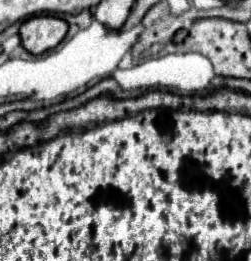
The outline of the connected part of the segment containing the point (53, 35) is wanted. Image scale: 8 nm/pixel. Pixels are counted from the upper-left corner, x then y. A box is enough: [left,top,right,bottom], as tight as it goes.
[21,16,69,54]

